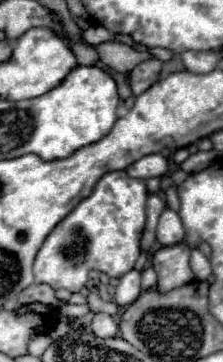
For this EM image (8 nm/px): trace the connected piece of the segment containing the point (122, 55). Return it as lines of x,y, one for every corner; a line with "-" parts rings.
100,43
100,45
94,45
94,49
100,57
100,63
104,63
112,71
124,75
126,83
130,83
130,73
136,65
140,65
148,59
154,59
152,53
138,53
132,47
122,45
122,43

